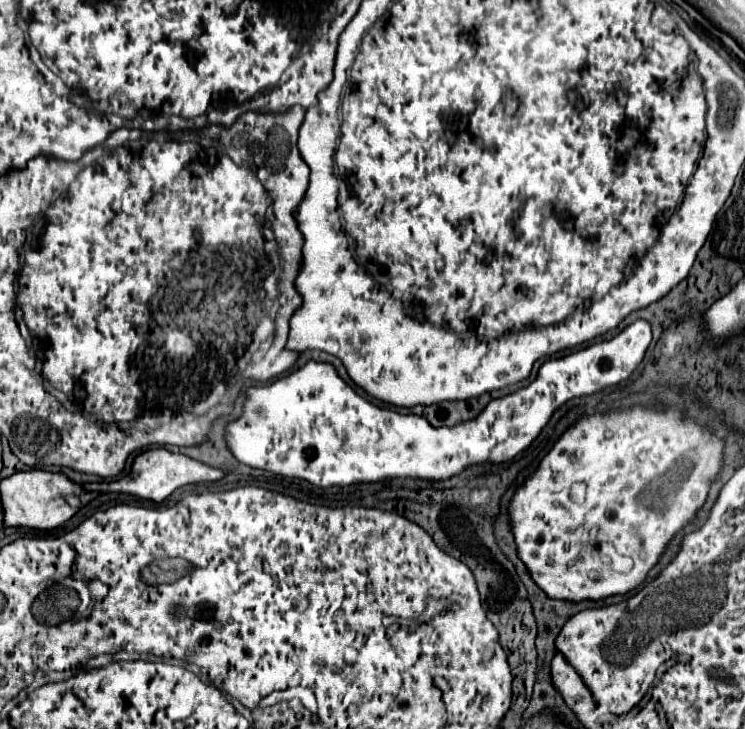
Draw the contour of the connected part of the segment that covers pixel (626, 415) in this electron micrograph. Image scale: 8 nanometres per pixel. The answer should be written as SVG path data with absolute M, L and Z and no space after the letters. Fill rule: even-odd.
M632 408L628 412L612 412L612 414L602 414L602 416L588 416L584 420L580 420L576 426L572 426L568 432L562 434L562 438L554 444L554 448L550 450L550 454L542 460L540 468L532 474L532 478L526 480L526 484L516 492L516 496L512 498L510 502L510 518L512 518L512 532L514 532L514 538L516 538L516 546L518 546L518 556L520 560L528 566L534 582L550 596L550 598L558 598L558 600L600 600L600 598L606 598L606 596L616 596L616 594L626 594L630 592L632 588L636 588L648 574L648 570L658 562L658 556L662 554L666 542L684 526L688 524L696 510L704 504L706 500L706 494L708 494L708 488L710 484L716 480L716 474L722 466L722 450L724 450L724 442L718 440L716 436L710 436L710 432L702 432L690 418L682 418L682 414L678 410L668 410L666 414L662 412L654 412L654 410L646 410L646 408ZM572 482L586 482L588 486L588 492L586 492L586 502L576 506L570 502L570 486ZM592 528L600 528L608 534L608 542L614 544L616 552L622 554L622 556L630 556L634 560L634 566L630 572L626 574L620 574L612 568L612 560L610 556L606 556L604 552L600 552L600 544L602 544L602 536L592 540L590 536L590 530Z

